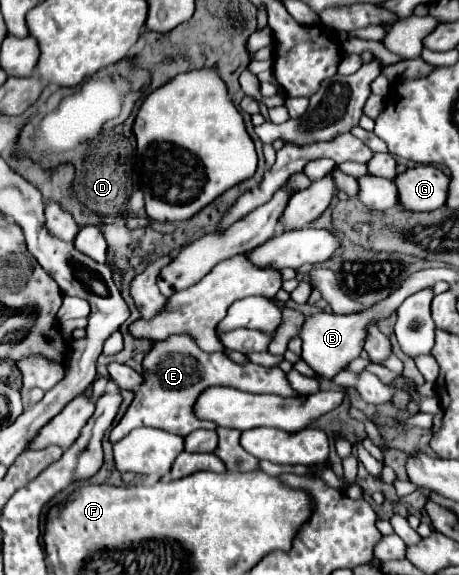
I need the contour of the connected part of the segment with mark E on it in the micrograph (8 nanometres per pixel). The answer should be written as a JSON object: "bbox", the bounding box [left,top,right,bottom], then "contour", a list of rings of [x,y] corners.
{"bbox":[110,336,298,442],"contour":[[[170,336],[162,342],[154,342],[152,350],[144,358],[144,382],[134,394],[130,408],[118,426],[110,432],[110,442],[122,440],[130,430],[150,426],[178,436],[188,436],[198,428],[216,430],[214,422],[198,420],[194,414],[194,402],[208,386],[232,386],[236,390],[252,390],[258,394],[298,396],[280,368],[262,368],[250,362],[236,364],[226,354],[206,354],[188,336]]]}

